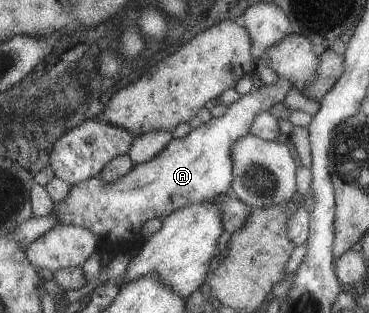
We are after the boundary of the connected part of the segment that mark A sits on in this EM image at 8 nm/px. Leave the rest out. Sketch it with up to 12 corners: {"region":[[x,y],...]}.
{"region":[[291,80],[252,88],[123,179],[73,186],[61,224],[107,243],[232,192],[234,145]]}

